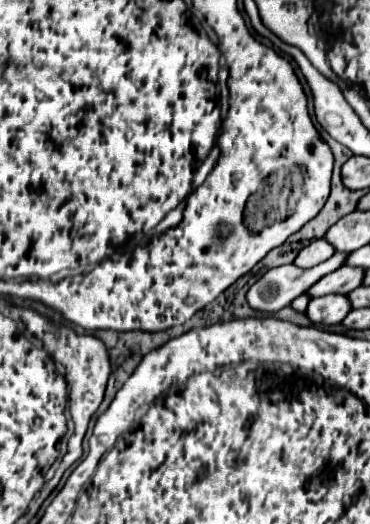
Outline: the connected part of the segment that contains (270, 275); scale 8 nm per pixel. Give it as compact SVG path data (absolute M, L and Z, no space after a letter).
M336 251L328 261L312 267L312 269L300 269L296 265L282 265L282 267L274 267L270 271L266 271L248 291L248 303L252 309L256 311L266 311L266 313L276 313L278 309L286 307L292 303L292 299L296 299L298 295L306 293L308 287L312 287L312 283L320 281L324 275L340 269L344 265L344 259L348 259L348 253L340 253Z

